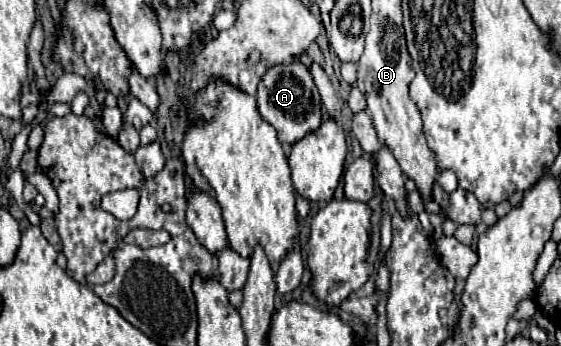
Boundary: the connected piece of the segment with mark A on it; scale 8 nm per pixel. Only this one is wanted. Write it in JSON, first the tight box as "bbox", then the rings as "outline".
{"bbox":[257,61,321,145],"outline":[[[299,61],[289,67],[275,65],[267,71],[257,87],[257,109],[261,117],[271,127],[275,127],[281,145],[297,143],[299,139],[303,139],[303,135],[319,129],[321,125],[321,97],[317,85],[313,83],[311,73]]]}

